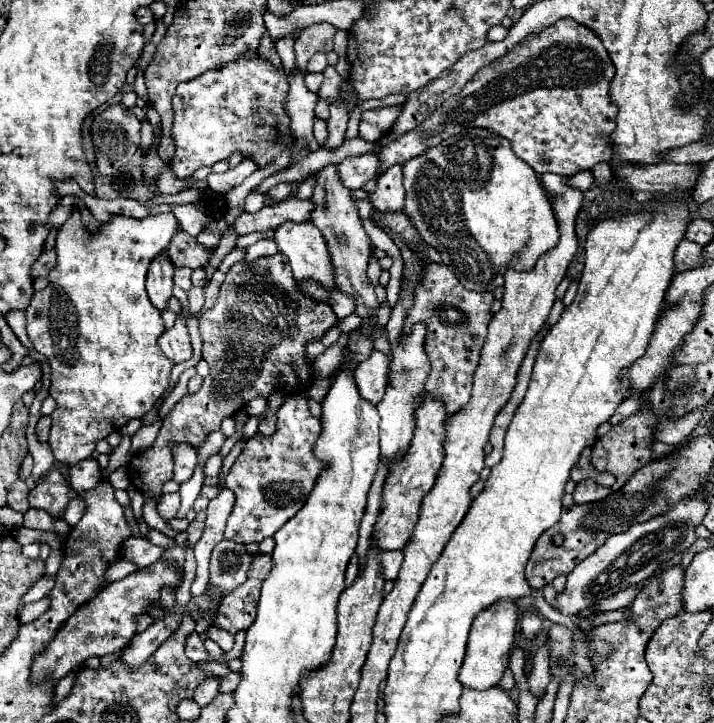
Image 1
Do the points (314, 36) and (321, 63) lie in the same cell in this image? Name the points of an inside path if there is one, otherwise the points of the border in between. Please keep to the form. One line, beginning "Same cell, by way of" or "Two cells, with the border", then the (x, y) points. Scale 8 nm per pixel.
Two cells, with the border (307, 73), (307, 65), (310, 61), (310, 58), (312, 58), (312, 56), (314, 56), (316, 52), (322, 51), (327, 53)

